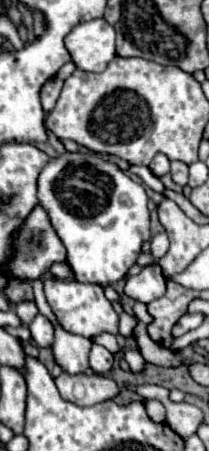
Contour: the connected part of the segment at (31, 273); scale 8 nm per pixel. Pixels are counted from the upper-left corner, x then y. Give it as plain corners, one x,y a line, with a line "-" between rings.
41,206
33,208
25,228
17,232
17,272
25,280
35,280
43,276
53,262
65,260
65,246
57,240
53,228
49,228
49,218

